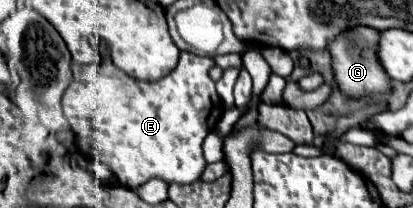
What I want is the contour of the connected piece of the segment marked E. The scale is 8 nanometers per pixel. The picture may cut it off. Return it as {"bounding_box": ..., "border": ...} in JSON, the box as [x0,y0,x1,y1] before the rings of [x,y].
{"bounding_box":[63,54,223,188],"border":[[[179,54],[179,64],[165,78],[139,82],[115,66],[89,66],[83,78],[73,78],[63,94],[63,112],[77,136],[79,154],[105,162],[119,182],[137,188],[151,178],[193,184],[207,162],[201,144],[223,114],[223,104],[209,78],[213,58]]]}

